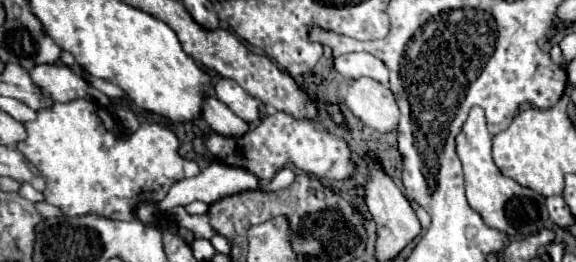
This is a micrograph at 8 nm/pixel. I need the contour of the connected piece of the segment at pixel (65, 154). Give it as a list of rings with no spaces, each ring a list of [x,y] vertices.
[[[82,98],[66,104],[56,102],[52,110],[40,110],[34,122],[26,122],[26,130],[28,130],[28,150],[22,144],[18,144],[18,150],[46,178],[46,190],[44,190],[46,202],[58,206],[66,216],[96,214],[114,220],[134,220],[134,208],[140,202],[158,202],[168,194],[174,182],[192,176],[192,166],[188,166],[188,172],[184,172],[184,160],[178,154],[178,138],[170,128],[144,122],[134,134],[124,136],[122,142],[122,132],[116,120],[98,102]]]

